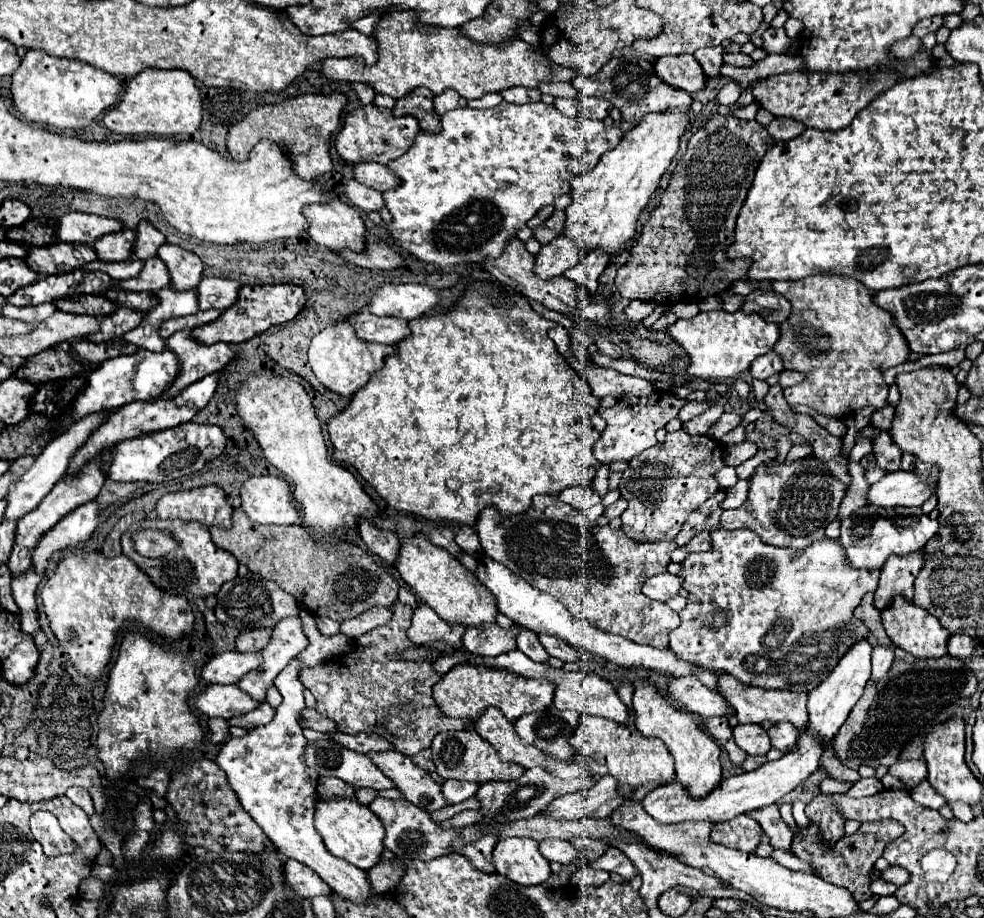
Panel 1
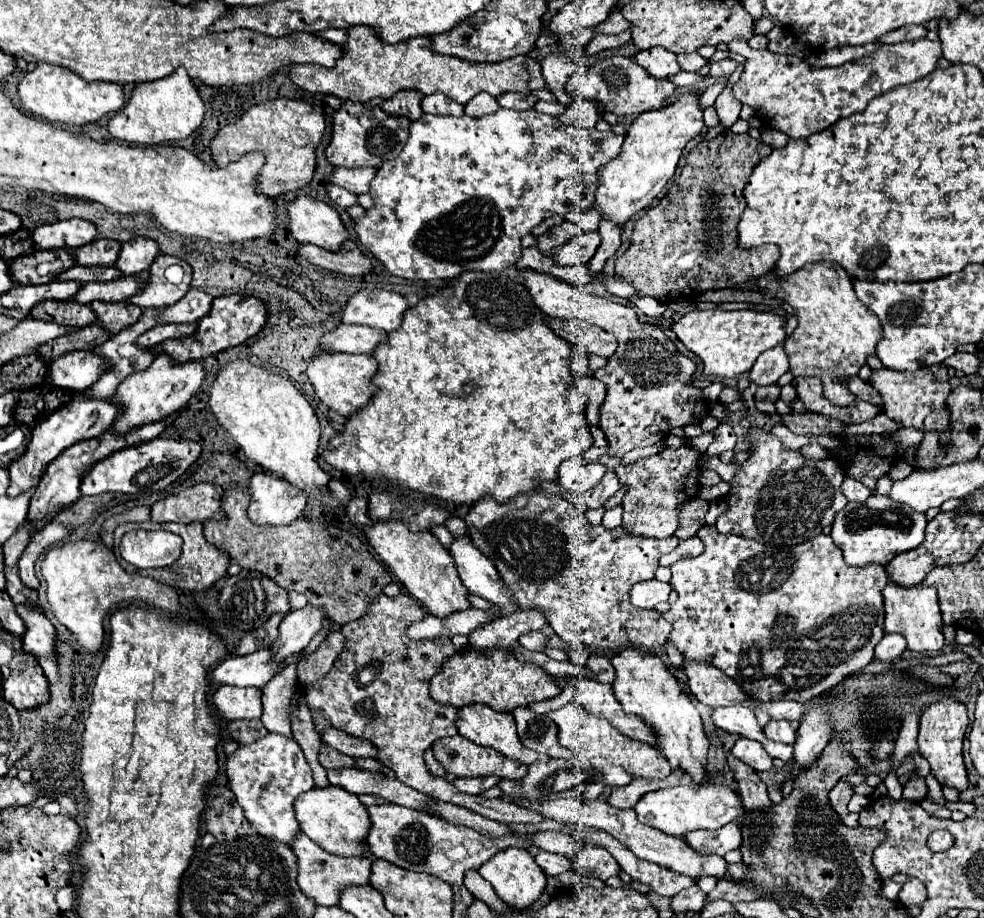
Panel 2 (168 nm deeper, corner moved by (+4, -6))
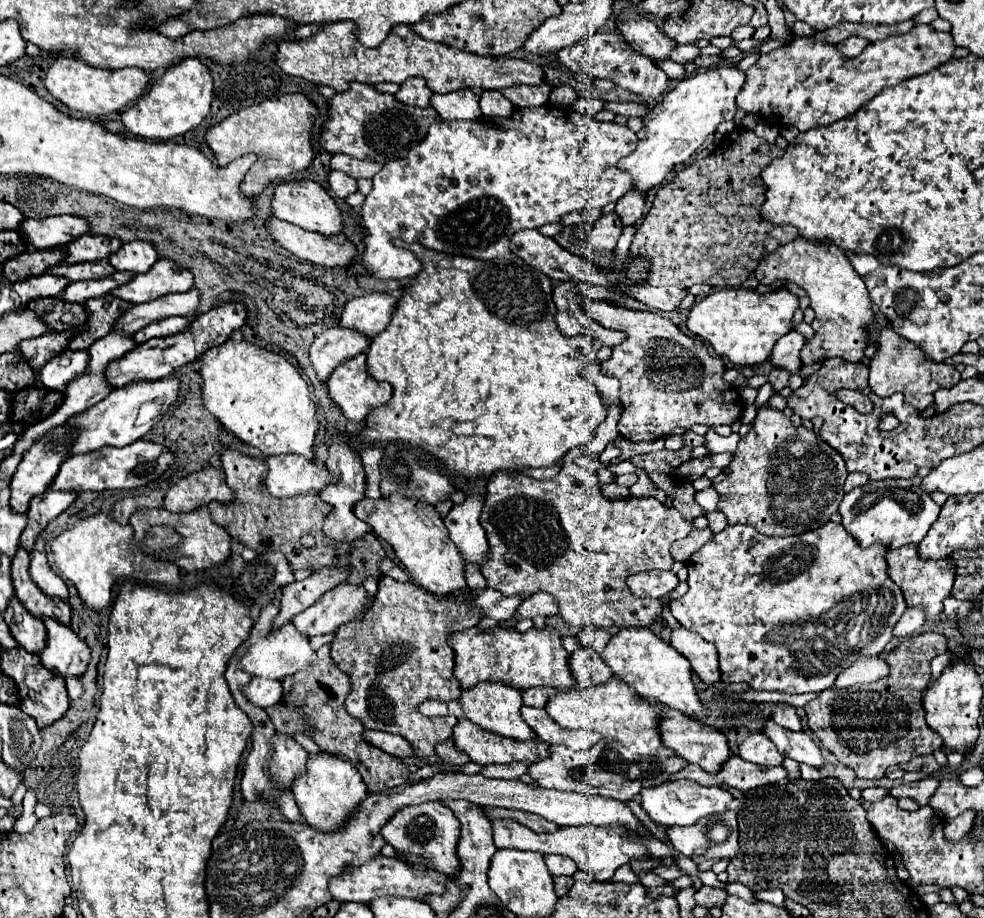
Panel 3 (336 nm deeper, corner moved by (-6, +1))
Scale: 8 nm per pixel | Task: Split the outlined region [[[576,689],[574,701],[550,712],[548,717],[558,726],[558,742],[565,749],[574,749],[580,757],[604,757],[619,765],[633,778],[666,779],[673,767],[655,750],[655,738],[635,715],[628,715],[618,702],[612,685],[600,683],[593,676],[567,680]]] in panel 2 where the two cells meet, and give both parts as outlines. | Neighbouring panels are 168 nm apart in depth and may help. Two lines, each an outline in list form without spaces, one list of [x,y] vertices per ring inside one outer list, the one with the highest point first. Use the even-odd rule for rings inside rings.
[[[592,675],[580,679],[569,678],[567,681],[576,689],[574,702],[583,710],[607,719],[622,735],[655,746],[651,730],[635,715],[625,713],[622,704],[616,699],[612,685],[600,683]]]
[[[574,701],[557,711],[550,712],[548,717],[558,726],[558,742],[560,745],[567,750],[578,751],[580,757],[604,757],[613,765],[623,767],[623,770],[626,770],[635,779],[662,780],[672,773],[673,767],[667,762],[666,758],[662,758],[662,755],[655,750],[655,746],[622,735],[607,719],[599,715],[591,715]]]

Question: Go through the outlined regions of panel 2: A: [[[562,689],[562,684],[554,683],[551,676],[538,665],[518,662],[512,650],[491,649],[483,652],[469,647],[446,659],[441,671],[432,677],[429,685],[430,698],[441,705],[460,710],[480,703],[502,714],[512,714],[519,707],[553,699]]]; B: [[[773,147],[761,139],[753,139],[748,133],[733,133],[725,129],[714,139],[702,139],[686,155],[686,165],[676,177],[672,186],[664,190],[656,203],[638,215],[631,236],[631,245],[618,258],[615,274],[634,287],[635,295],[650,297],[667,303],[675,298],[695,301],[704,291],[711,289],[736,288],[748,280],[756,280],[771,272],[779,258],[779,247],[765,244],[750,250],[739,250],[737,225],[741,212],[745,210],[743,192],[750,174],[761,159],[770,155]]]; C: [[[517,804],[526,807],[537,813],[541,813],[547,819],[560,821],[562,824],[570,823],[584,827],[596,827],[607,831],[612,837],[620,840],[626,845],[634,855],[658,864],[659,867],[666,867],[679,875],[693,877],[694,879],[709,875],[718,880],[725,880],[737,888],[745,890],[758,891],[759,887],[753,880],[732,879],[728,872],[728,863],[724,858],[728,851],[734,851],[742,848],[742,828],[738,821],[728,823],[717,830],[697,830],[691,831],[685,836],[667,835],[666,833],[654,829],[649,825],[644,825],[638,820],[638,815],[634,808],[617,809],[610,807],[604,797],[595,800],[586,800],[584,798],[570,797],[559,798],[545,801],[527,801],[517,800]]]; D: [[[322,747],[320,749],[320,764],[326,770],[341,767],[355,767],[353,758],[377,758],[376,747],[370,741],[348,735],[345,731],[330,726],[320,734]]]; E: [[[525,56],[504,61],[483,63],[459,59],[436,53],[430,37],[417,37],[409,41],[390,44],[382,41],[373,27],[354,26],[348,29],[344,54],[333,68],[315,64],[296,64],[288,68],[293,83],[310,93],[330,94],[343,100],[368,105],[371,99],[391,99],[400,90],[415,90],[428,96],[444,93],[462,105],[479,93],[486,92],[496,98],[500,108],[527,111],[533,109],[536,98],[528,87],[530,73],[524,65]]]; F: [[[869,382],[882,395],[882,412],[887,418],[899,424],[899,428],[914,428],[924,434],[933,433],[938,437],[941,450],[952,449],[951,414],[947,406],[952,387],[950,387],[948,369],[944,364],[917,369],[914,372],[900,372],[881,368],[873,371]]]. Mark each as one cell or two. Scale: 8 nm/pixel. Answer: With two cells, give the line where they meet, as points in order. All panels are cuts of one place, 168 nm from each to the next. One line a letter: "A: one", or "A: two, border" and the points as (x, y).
A: one
B: one
C: two, border (685, 836), (686, 841), (695, 850), (701, 851), (704, 854), (720, 854), (723, 857)
D: two, border (322, 744), (324, 743), (335, 750), (353, 757)
E: two, border (531, 92), (507, 91), (494, 97)
F: one

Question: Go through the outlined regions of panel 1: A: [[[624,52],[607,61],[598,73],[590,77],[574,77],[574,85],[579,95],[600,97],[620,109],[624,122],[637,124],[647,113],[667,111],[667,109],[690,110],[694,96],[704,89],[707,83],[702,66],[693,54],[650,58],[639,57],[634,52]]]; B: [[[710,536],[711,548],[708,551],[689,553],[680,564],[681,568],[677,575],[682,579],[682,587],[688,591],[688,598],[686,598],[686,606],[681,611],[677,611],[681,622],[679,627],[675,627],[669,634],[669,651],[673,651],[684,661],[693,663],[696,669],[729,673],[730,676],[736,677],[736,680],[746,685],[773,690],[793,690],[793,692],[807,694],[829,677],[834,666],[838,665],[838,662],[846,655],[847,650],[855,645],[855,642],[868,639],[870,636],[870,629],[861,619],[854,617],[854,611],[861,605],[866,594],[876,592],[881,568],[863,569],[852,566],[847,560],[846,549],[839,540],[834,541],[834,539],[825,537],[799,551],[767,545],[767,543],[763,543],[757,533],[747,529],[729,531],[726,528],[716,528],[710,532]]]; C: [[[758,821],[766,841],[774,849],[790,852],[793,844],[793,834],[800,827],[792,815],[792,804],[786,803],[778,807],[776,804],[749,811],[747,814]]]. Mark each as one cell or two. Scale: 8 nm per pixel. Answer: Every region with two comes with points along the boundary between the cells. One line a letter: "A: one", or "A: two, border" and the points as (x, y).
A: two, border (653, 61), (653, 70), (667, 84), (682, 88), (694, 95)
B: one
C: two, border (778, 807), (781, 818), (793, 833)

